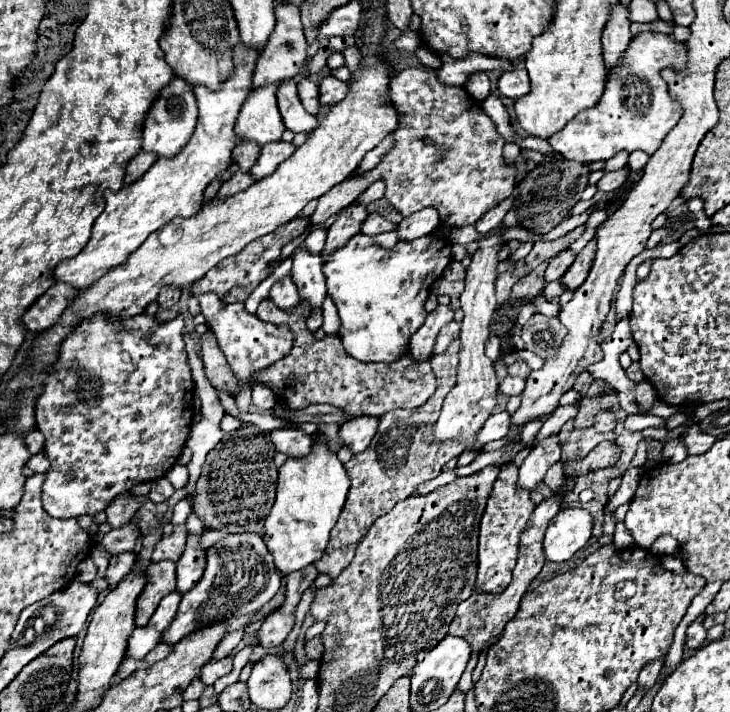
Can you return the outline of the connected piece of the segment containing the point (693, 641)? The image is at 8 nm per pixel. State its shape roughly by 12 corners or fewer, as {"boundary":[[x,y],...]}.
{"boundary":[[700,615],[686,631],[686,647],[700,647],[706,639]]}

